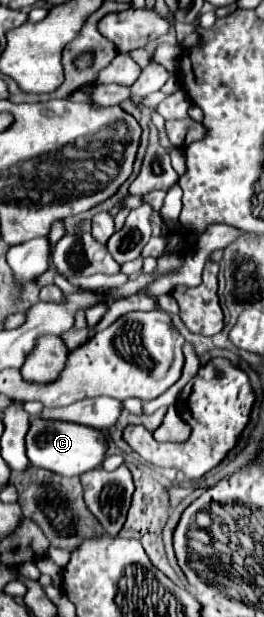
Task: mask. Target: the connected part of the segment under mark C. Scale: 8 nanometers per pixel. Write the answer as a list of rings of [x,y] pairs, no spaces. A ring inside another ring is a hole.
[[[44,418],[30,420],[30,430],[26,434],[26,454],[34,466],[52,470],[62,476],[80,476],[82,472],[100,466],[106,450],[106,434],[96,428],[80,426],[76,422],[44,422]]]

